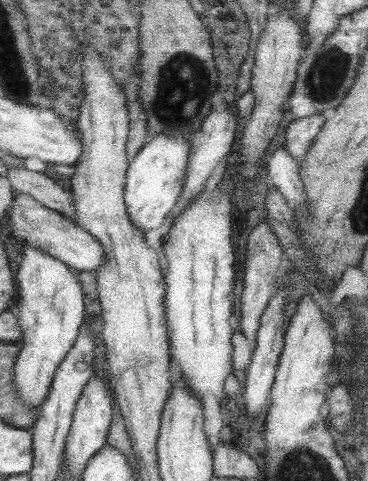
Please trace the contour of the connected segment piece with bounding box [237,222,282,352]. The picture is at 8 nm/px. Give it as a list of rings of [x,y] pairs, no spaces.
[[[260,222],[249,234],[245,245],[246,253],[243,263],[243,277],[241,284],[241,308],[239,308],[239,326],[237,330],[245,337],[249,350],[255,348],[255,334],[259,325],[263,310],[271,295],[276,291],[276,278],[279,264],[281,264],[282,250],[276,236],[272,233],[270,227]]]

